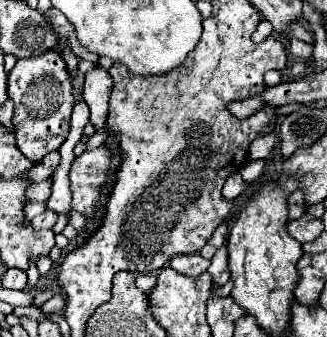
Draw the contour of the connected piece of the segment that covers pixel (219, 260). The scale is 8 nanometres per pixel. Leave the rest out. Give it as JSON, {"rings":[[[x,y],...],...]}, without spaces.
{"rings":[[[225,245],[215,253],[215,257],[211,259],[211,265],[209,265],[207,271],[211,273],[211,277],[213,277],[213,285],[217,285],[217,287],[221,287],[223,283],[229,281],[229,269],[227,269],[227,247],[225,247]]]}

